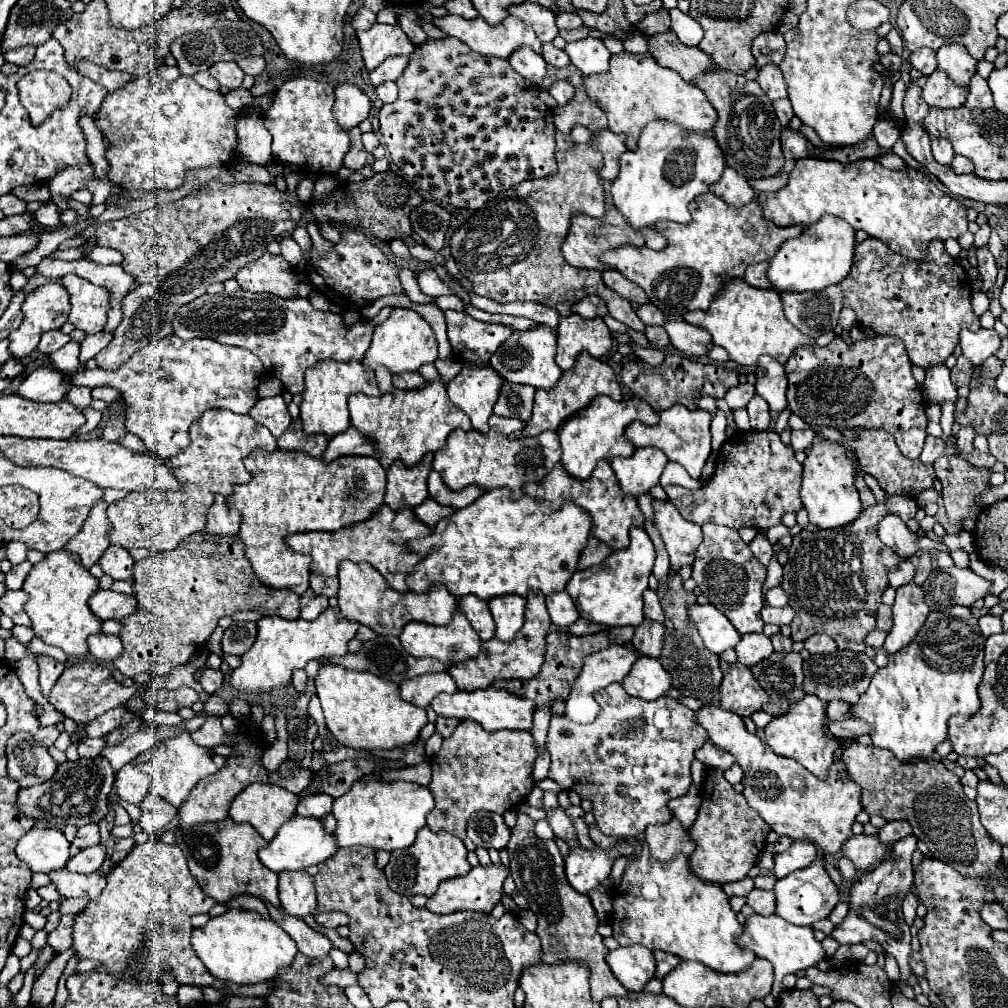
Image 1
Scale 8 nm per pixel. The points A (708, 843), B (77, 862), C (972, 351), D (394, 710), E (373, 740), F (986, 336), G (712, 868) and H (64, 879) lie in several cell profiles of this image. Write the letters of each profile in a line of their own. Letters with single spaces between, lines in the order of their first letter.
A G
B
C F
D E
H

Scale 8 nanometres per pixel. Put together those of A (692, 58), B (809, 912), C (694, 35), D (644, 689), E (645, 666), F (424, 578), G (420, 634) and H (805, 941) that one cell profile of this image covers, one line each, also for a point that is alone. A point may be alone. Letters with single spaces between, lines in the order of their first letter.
A
B
C
D E
F
G
H

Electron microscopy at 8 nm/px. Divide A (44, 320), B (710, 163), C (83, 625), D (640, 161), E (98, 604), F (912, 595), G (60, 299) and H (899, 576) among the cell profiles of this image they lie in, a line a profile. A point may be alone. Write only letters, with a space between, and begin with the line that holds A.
A G
B D
C
E
F
H

